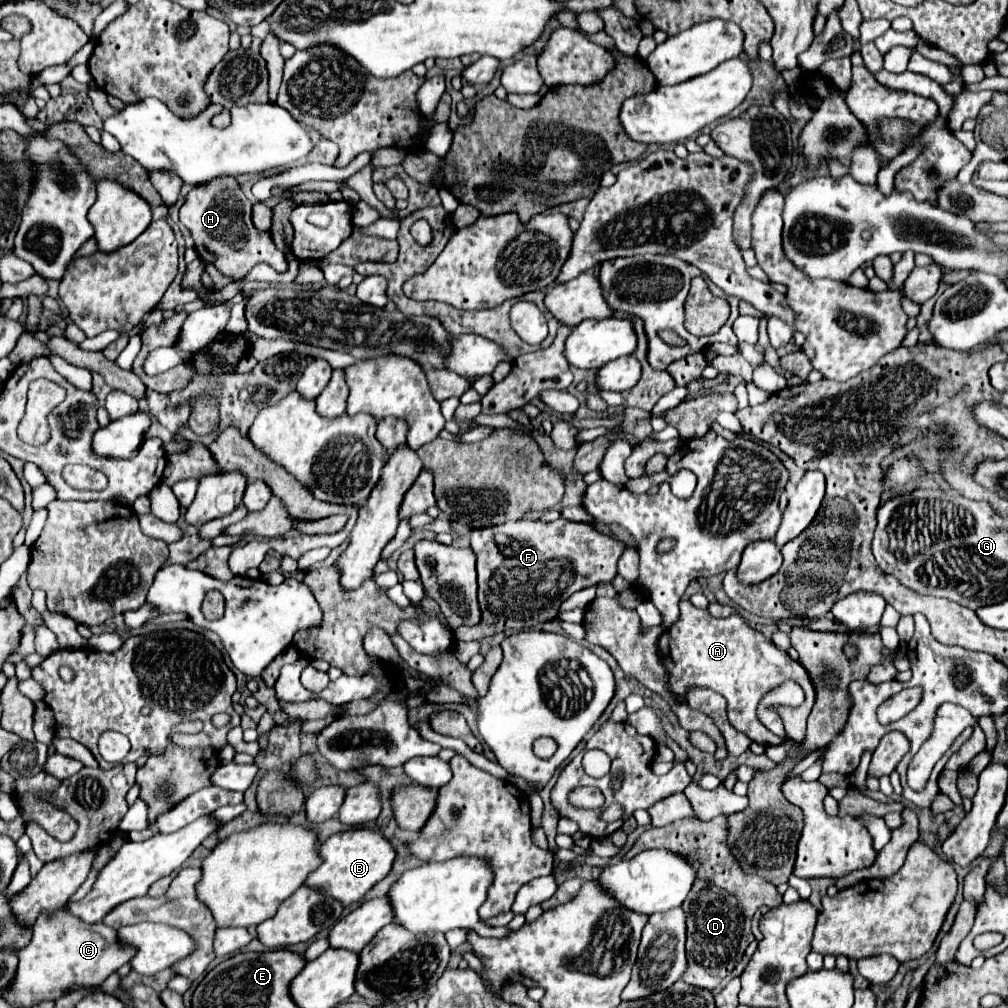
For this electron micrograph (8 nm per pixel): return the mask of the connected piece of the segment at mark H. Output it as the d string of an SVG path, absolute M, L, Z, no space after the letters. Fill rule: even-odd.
M216 178L214 182L206 182L206 186L196 186L194 190L190 190L184 206L180 208L180 222L190 230L198 256L206 264L216 266L218 272L224 274L226 278L240 280L244 274L248 274L248 268L252 268L258 262L268 262L268 264L272 264L280 272L284 272L286 266L288 266L286 264L286 254L276 248L272 232L270 230L262 232L262 230L258 230L254 226L254 222L252 222L252 204L244 196L244 192L240 190L240 184L234 178ZM248 230L256 230L256 232L248 238Z

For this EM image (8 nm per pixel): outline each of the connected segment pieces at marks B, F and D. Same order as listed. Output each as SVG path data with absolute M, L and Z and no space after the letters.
M356 828L348 832L340 832L330 836L320 848L318 854L322 858L322 866L308 874L304 886L314 888L316 892L330 896L342 906L348 906L352 902L362 900L362 896L380 882L392 868L394 862L394 848L390 842L382 836L380 830L368 830L368 828Z
M564 518L548 524L538 520L518 520L488 528L474 528L470 530L470 544L478 558L478 602L482 620L476 626L456 628L456 640L478 640L504 630L524 630L554 620L558 616L560 604L574 592L596 584L610 584L616 578L616 562L624 552L624 546L610 542L610 538L602 538L602 534L598 534L590 524L568 522Z
M718 816L708 822L698 818L684 818L662 828L650 828L636 840L624 858L632 858L638 850L648 848L664 848L686 856L696 870L694 886L682 904L688 928L688 970L682 974L682 980L696 988L714 990L720 980L734 970L734 966L744 956L746 946L754 940L750 922L758 906L766 904L776 908L782 904L782 894L764 878L744 874L740 870L738 862L730 856L726 846L726 816Z

